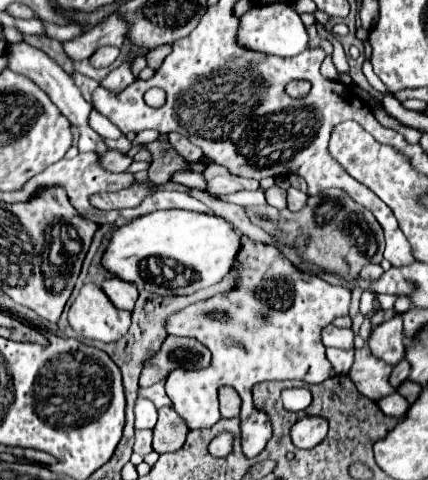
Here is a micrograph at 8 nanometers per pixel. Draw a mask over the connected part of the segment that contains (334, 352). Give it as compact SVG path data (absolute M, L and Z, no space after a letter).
M326 349L326 357L328 357L328 361L332 363L332 367L338 375L348 373L348 367L354 361L354 353L352 351L342 351L342 349Z

